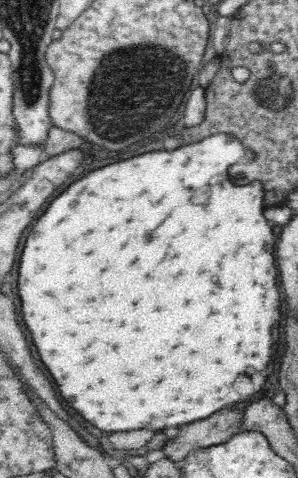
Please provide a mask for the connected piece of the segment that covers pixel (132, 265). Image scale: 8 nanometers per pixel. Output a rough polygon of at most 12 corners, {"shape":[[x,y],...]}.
{"shape":[[214,134],[98,168],[18,264],[109,434],[256,394],[280,290]]}

